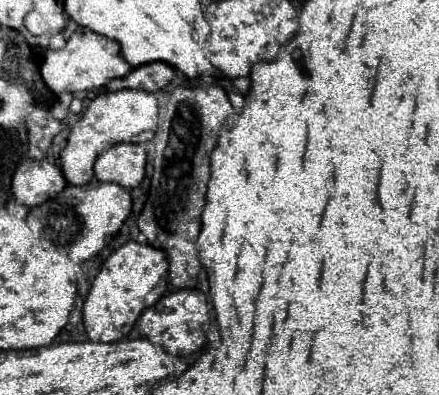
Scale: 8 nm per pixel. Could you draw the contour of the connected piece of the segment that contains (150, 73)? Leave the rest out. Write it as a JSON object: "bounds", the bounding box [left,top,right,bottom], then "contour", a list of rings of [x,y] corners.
{"bounds":[107,61,174,92],"contour":[[[152,61],[140,67],[132,67],[128,75],[116,77],[107,85],[110,92],[120,91],[122,87],[132,87],[132,89],[142,89],[142,91],[156,91],[164,87],[174,75],[174,69],[162,61]]]}

